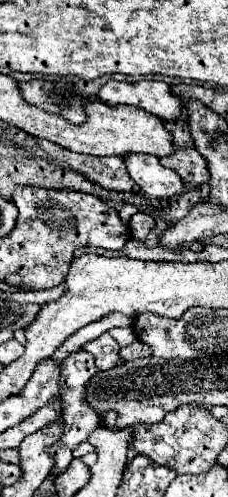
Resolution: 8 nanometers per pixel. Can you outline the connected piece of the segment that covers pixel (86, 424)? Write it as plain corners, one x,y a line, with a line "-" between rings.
77,351
77,353
71,353
65,363
61,365
61,403
63,403
63,435
61,439
49,447
49,455
53,455
53,469
51,469
51,475
61,475
69,463
71,463
71,451
77,443
81,441
87,441
89,433
97,429
97,423
99,423
99,415
85,403
85,383
97,373
97,367
95,367
95,361
93,361
93,355
87,353
87,351

